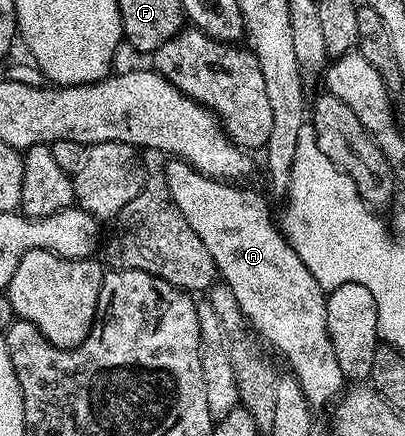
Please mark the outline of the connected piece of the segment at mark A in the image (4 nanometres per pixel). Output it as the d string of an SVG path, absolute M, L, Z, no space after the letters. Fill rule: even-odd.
M169 159L165 163L164 177L172 202L182 212L202 244L206 245L210 256L214 257L221 281L231 288L249 325L265 343L272 343L284 354L292 368L293 377L299 380L299 386L313 409L319 410L328 403L331 405L343 391L346 379L334 353L329 329L326 328L327 297L302 258L289 245L277 223L275 226L265 198L254 190L236 188L234 186L237 185L233 183L206 177L189 166L184 159Z

